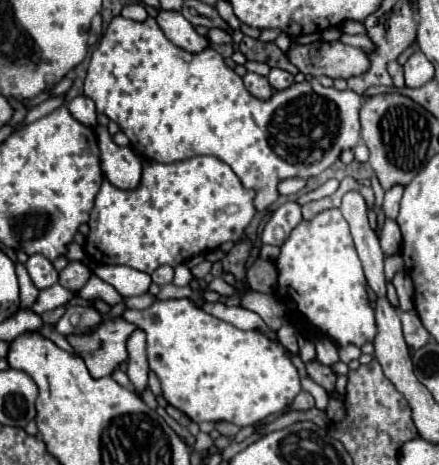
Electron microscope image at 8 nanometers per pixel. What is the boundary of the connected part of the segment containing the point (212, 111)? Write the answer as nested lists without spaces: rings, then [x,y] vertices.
[[[114,17],[108,25],[102,41],[92,53],[88,75],[84,81],[84,95],[96,103],[96,111],[116,121],[130,139],[132,147],[144,159],[158,163],[176,163],[196,155],[214,155],[228,163],[240,177],[242,185],[256,191],[254,207],[266,211],[278,199],[276,185],[290,177],[314,177],[328,169],[342,151],[352,149],[360,139],[360,105],[362,97],[354,91],[336,91],[334,87],[322,87],[318,79],[306,79],[294,83],[284,91],[274,91],[272,99],[262,101],[250,95],[242,83],[242,77],[230,69],[222,55],[212,47],[198,55],[192,55],[172,45],[156,19],[148,17],[144,23]]]

